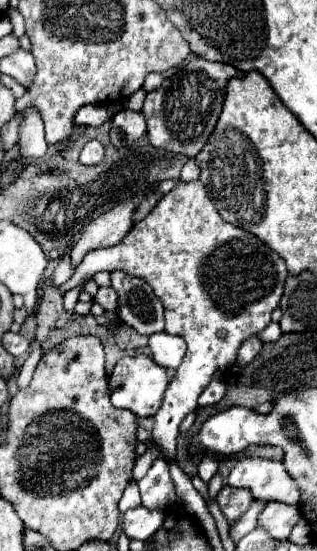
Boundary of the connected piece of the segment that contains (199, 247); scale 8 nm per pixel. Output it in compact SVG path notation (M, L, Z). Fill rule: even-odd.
M179 181L119 245L89 251L71 279L59 287L59 293L65 295L97 271L117 269L141 277L153 287L165 307L165 331L187 341L183 363L163 395L153 425L155 447L163 453L167 465L171 465L175 461L181 421L197 409L197 399L213 373L235 363L239 345L267 327L289 273L285 261L263 241L219 217L201 181ZM251 291L253 299L245 301L245 295Z

